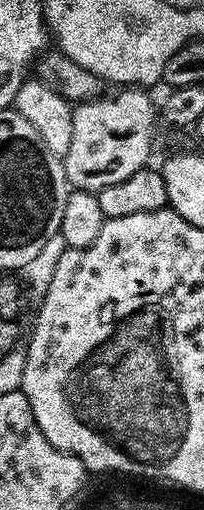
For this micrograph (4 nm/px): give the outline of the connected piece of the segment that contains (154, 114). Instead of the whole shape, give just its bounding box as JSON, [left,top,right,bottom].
[63,88,159,192]

